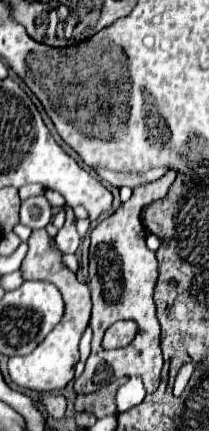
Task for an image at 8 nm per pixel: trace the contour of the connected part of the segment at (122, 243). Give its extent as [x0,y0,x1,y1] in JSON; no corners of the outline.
[75,171,175,394]

